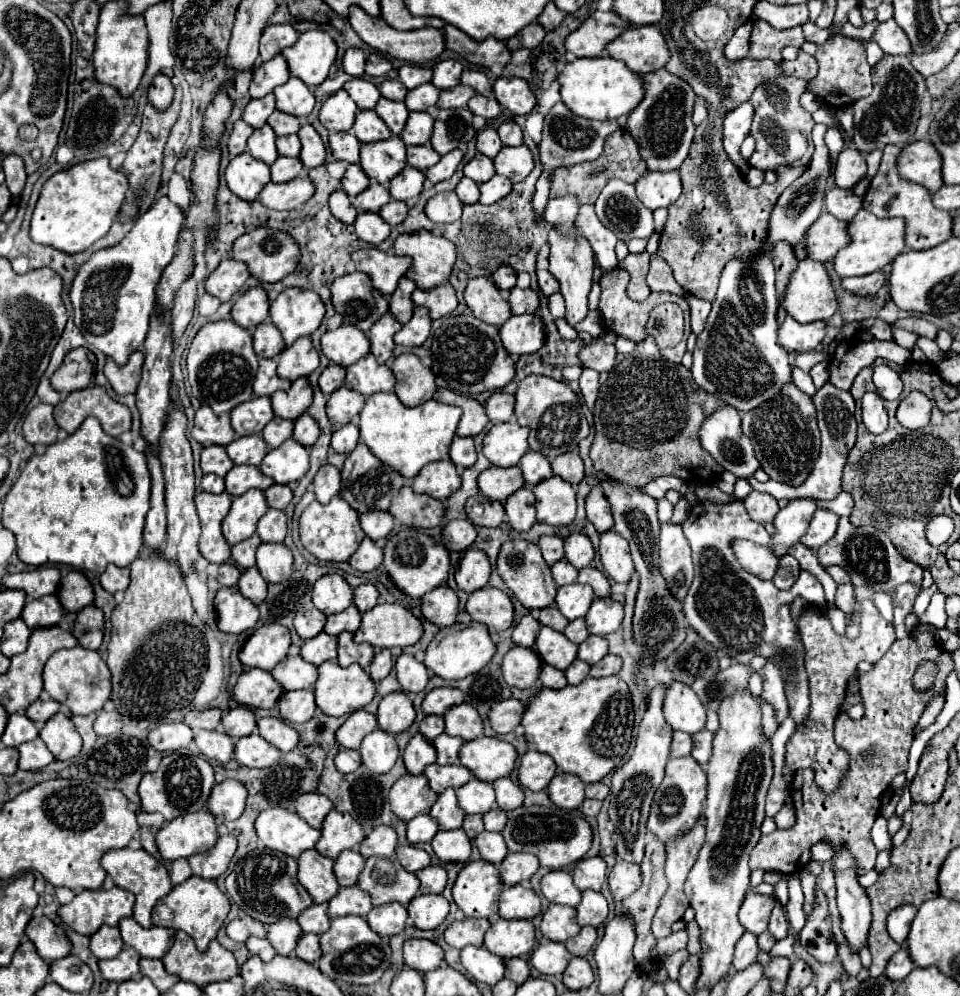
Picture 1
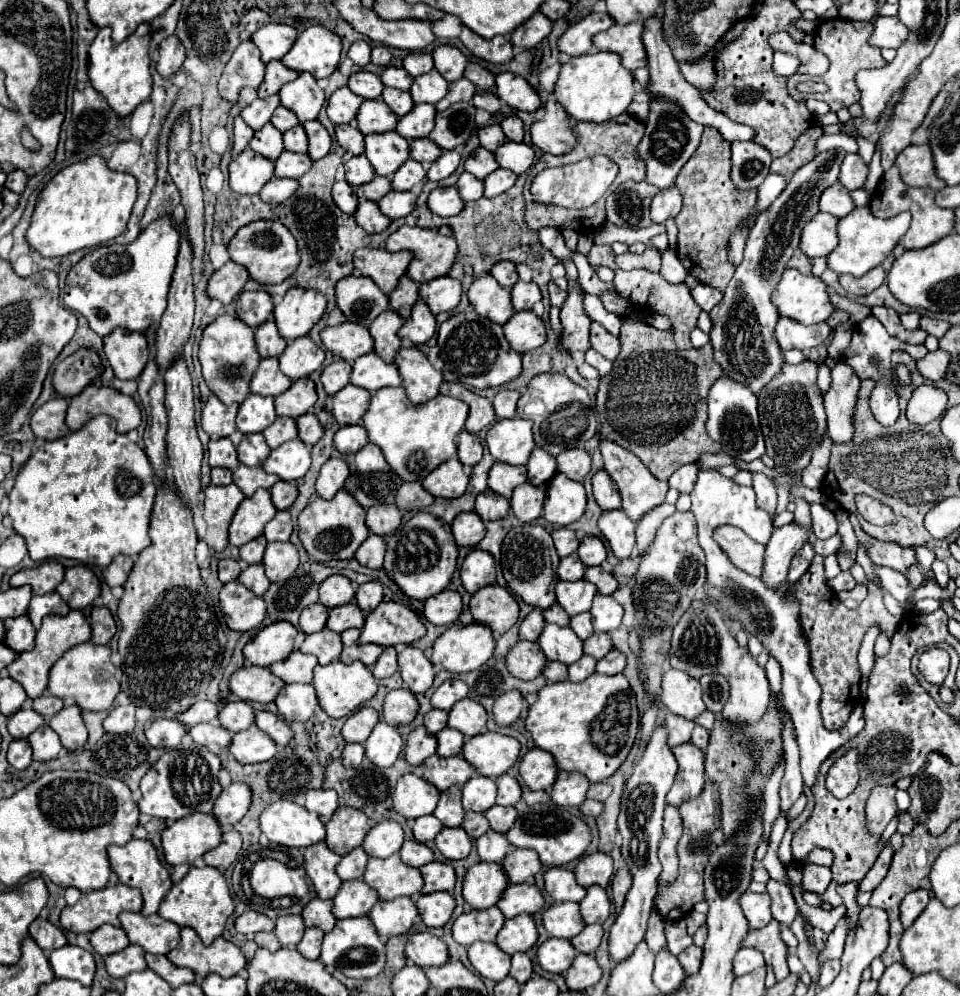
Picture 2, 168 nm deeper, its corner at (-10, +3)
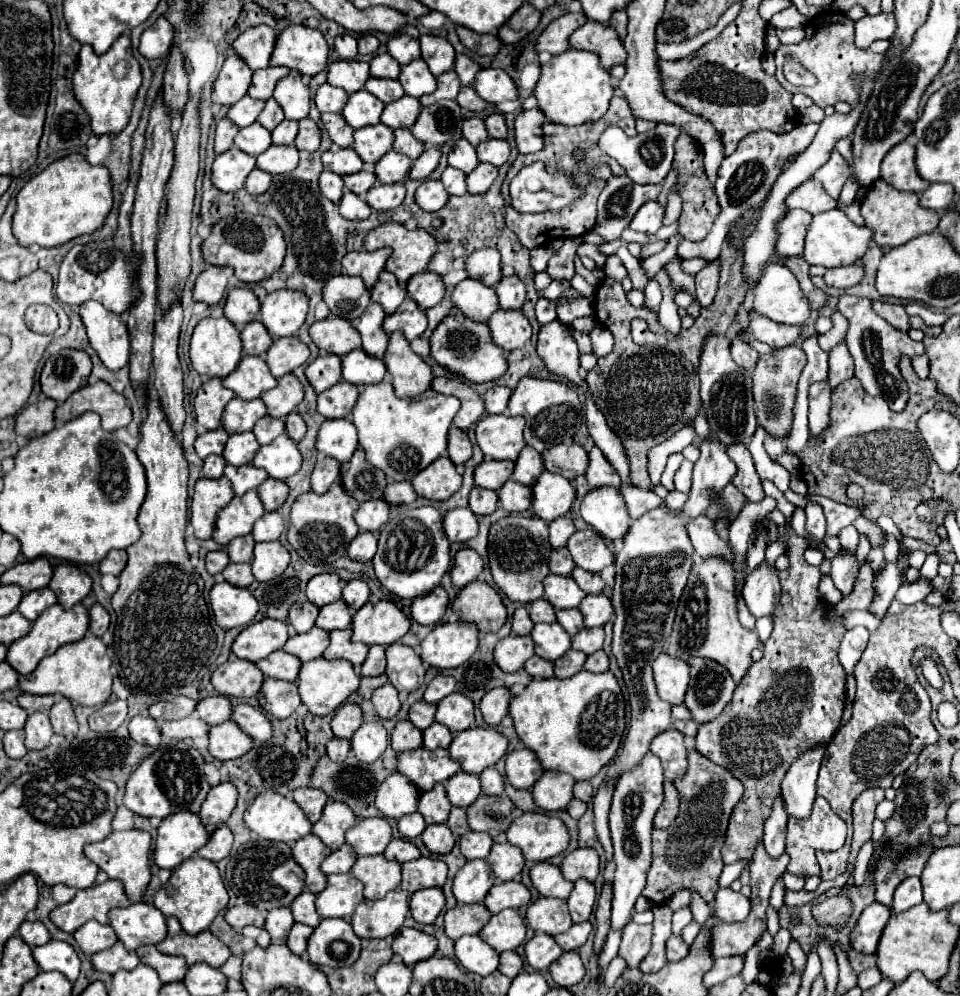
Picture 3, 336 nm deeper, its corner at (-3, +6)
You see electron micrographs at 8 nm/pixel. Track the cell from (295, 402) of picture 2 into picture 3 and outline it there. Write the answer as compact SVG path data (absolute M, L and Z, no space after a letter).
M288 373L278 379L276 389L266 391L262 395L262 401L266 403L268 415L284 419L288 413L292 413L300 405L302 397L304 397L302 383L292 373Z

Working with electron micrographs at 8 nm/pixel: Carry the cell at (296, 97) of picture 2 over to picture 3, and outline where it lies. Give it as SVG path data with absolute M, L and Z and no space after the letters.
M290 71L284 79L278 81L274 89L274 99L280 103L286 119L300 121L308 117L310 89L308 85L304 85L302 75L298 71Z

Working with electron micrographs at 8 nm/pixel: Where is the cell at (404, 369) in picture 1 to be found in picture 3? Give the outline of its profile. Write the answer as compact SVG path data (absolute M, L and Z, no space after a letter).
M402 333L390 335L384 363L392 377L396 397L410 399L430 389L430 381L434 375L430 367L410 349L410 343L404 339Z

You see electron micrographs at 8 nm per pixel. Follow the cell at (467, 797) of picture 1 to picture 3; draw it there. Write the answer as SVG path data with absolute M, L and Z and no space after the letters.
M460 771L460 773L456 773L456 777L448 779L446 793L448 793L448 799L452 805L466 809L482 795L480 777Z

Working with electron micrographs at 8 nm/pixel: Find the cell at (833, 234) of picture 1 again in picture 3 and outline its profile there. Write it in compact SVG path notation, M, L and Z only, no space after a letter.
M792 209L784 221L778 225L778 241L776 253L782 257L796 257L804 251L804 237L812 223L812 213L804 213L804 209Z

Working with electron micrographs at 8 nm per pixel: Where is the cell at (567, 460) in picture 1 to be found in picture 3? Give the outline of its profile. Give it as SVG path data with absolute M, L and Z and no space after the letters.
M578 443L554 445L552 449L544 451L542 457L544 457L544 465L548 471L558 473L570 481L582 475L588 465L588 453Z

